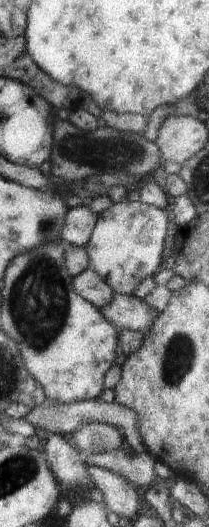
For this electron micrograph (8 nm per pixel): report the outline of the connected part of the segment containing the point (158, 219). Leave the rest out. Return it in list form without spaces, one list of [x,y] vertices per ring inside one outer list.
[[[140,200],[113,203],[98,214],[88,243],[85,245],[90,267],[113,289],[114,293],[131,295],[138,285],[153,276],[162,263],[164,241],[168,231],[170,209],[146,205]]]

